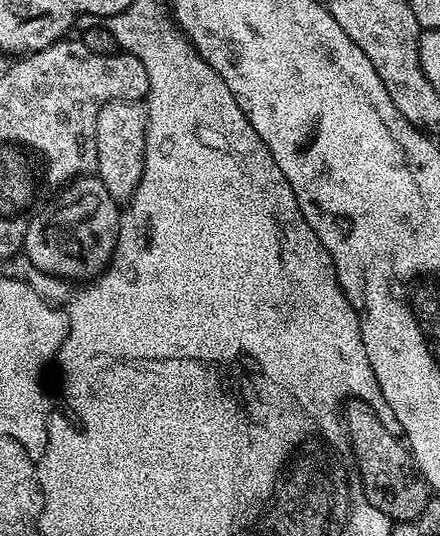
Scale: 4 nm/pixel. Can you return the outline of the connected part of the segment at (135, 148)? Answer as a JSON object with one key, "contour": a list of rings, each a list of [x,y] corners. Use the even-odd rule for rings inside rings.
{"contour":[[[111,101],[106,103],[106,107],[102,107],[102,111],[98,111],[98,159],[95,172],[113,201],[117,203],[127,202],[138,187],[144,166],[147,134],[148,106],[144,101]]]}

